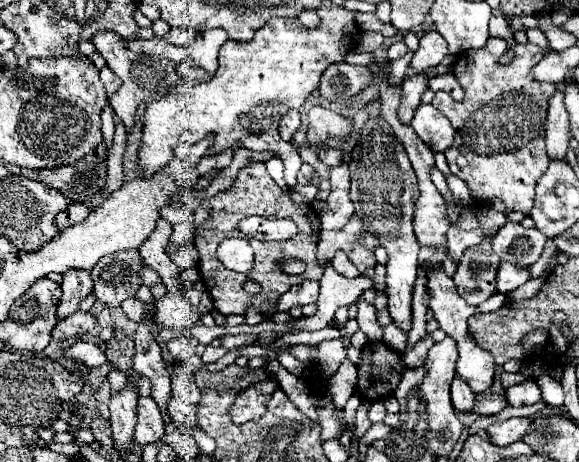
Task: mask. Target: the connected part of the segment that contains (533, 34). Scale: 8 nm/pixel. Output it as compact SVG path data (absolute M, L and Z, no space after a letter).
M528 28L526 30L526 34L528 34L528 40L532 42L532 44L536 44L538 48L550 48L548 46L548 40L546 40L546 36L544 36L544 32L540 30L540 28Z

